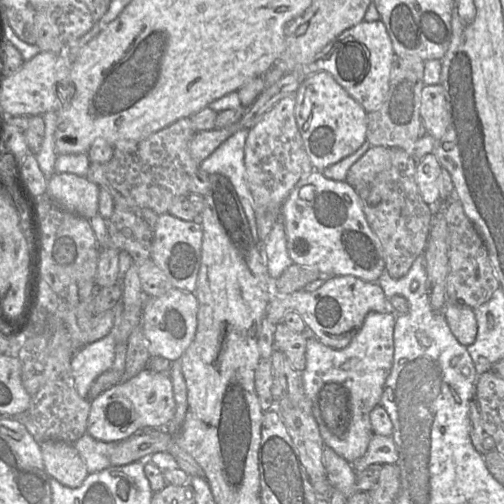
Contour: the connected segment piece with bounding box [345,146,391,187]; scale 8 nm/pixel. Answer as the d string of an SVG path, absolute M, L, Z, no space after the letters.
M372 146L349 168L345 181L354 187L359 186L388 169L390 164L391 149Z

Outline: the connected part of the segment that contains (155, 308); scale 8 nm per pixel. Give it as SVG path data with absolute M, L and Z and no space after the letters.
M172 288L162 296L149 298L144 305L141 327L151 356L180 359L194 339L197 325L198 301L194 293Z

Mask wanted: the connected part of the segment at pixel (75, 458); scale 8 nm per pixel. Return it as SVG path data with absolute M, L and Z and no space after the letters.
M43 441L40 445L47 474L60 484L80 487L89 472L84 460L73 444L62 441Z

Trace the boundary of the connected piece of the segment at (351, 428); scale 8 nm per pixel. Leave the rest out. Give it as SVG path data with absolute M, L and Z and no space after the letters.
M369 313L359 332L343 349L328 347L312 335L307 337L306 366L300 373L304 394L311 402L312 414L325 447L331 448L351 464L363 456L373 436L370 412L380 404L384 384L392 368L395 321L396 315L392 313Z

